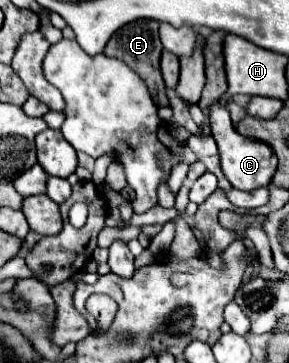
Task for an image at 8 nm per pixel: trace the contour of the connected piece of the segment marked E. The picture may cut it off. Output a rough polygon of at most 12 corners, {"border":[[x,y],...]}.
{"border":[[155,20],[125,24],[107,42],[145,80],[155,104],[167,94]]}

